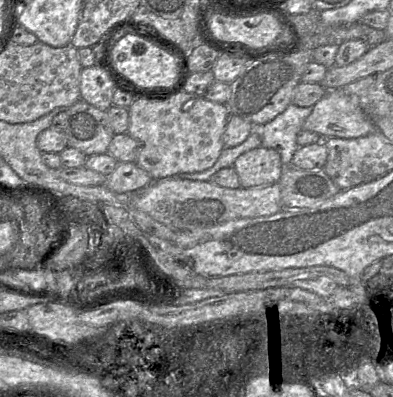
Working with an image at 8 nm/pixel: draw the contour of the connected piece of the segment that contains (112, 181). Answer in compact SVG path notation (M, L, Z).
M136 162L118 163L116 169L106 177L105 186L115 193L140 192L153 181Z

